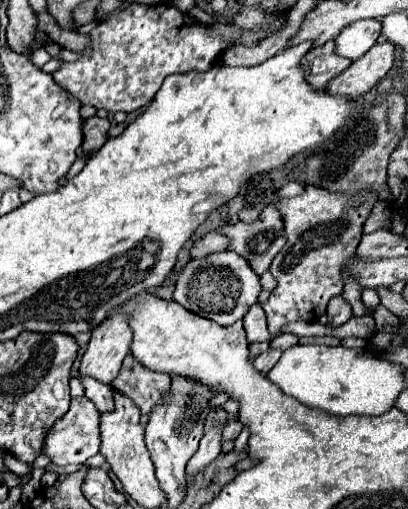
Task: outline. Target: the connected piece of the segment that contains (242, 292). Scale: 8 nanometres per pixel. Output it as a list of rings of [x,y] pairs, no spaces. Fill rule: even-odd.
[[[226,250],[212,254],[208,258],[190,260],[176,282],[174,300],[198,316],[214,320],[220,326],[230,326],[242,320],[250,310],[250,306],[258,302],[260,290],[262,288],[258,274],[250,268],[248,260],[244,260],[240,254],[232,250]]]

